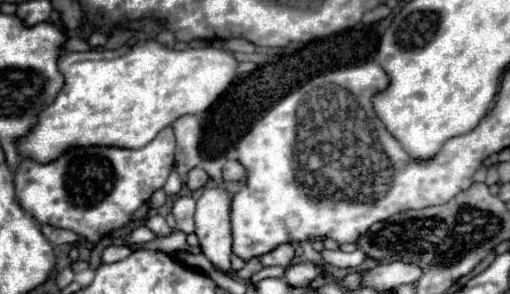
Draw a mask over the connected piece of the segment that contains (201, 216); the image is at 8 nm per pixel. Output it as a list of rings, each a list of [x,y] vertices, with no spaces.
[[[221,187],[205,189],[197,199],[195,233],[205,257],[221,271],[231,271],[231,195]]]

